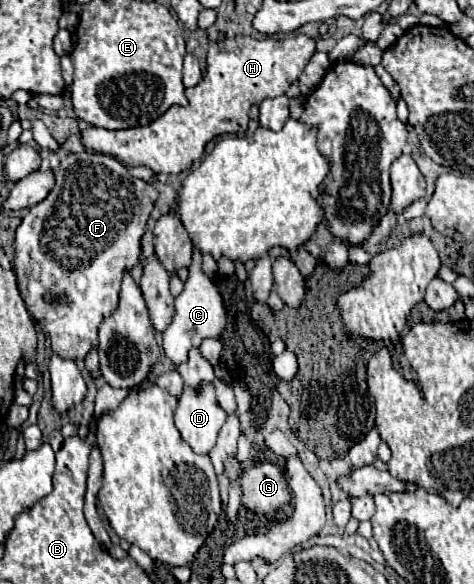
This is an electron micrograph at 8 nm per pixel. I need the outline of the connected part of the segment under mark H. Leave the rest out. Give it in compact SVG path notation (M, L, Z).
M289 33L285 37L263 37L255 39L251 35L239 35L223 41L213 41L209 45L207 53L207 73L203 81L187 89L189 107L177 107L173 105L167 113L163 113L157 121L153 121L147 127L133 127L133 129L119 129L119 131L107 131L99 127L91 127L83 131L83 145L87 149L103 151L107 155L117 157L119 161L127 165L147 165L155 173L181 173L183 169L191 167L195 159L199 159L205 151L205 145L215 139L217 135L225 133L245 133L249 123L249 107L259 105L267 97L279 97L283 95L291 83L295 83L305 69L307 61L315 53L315 39L301 35L301 33Z

